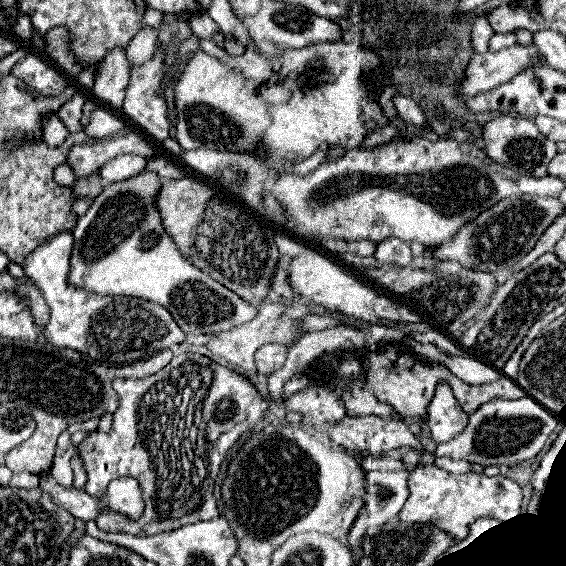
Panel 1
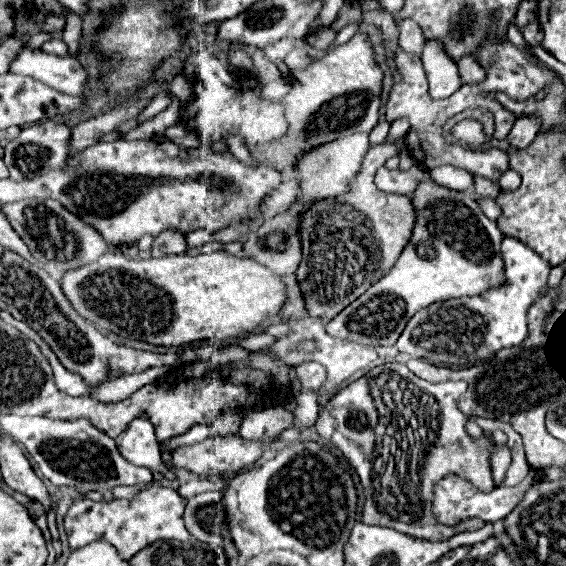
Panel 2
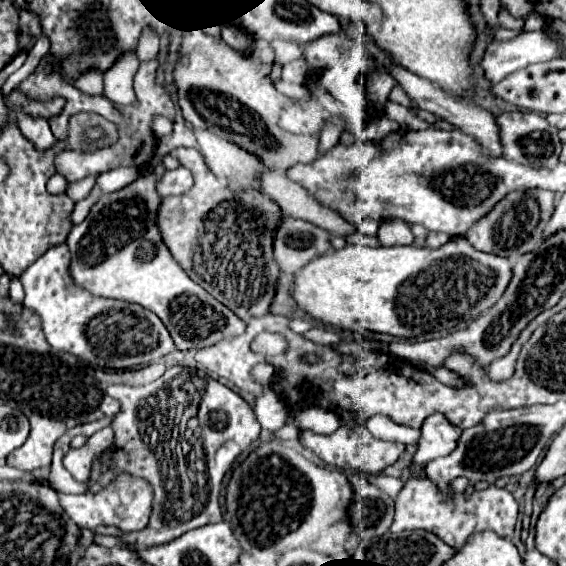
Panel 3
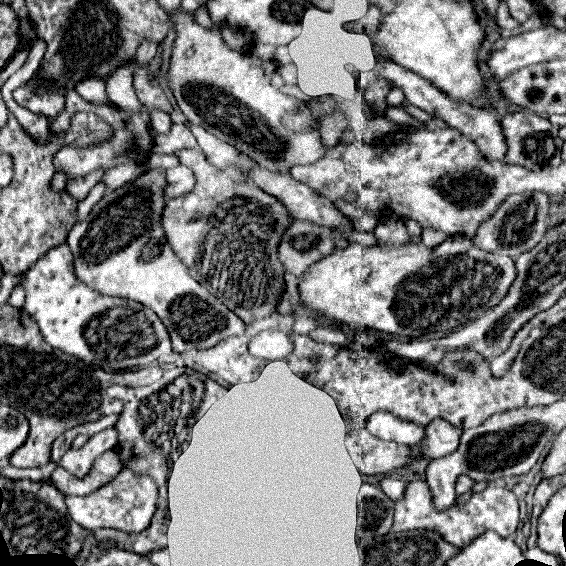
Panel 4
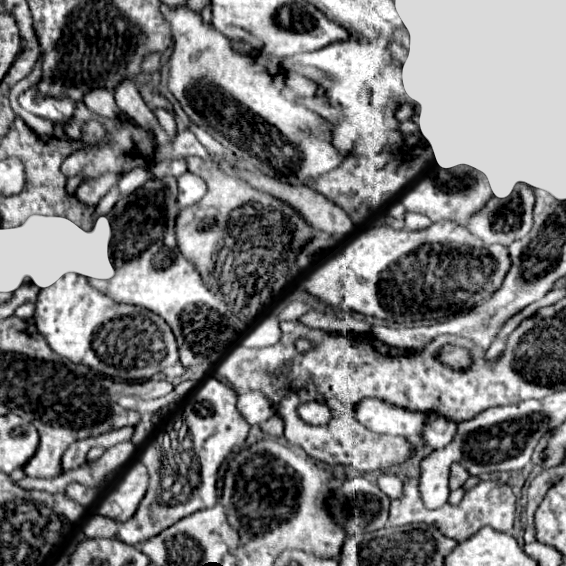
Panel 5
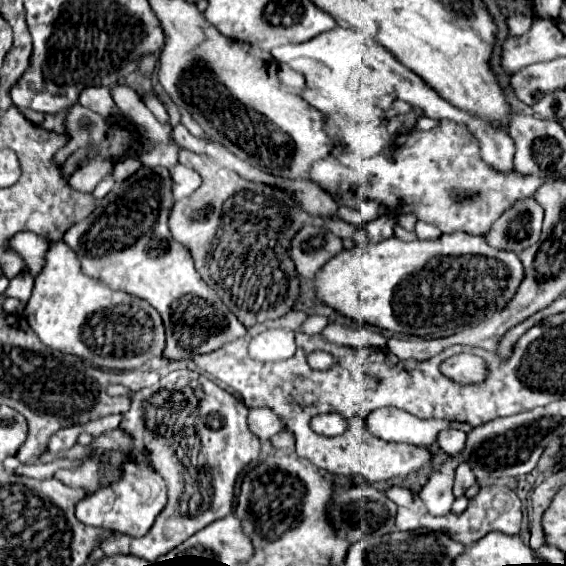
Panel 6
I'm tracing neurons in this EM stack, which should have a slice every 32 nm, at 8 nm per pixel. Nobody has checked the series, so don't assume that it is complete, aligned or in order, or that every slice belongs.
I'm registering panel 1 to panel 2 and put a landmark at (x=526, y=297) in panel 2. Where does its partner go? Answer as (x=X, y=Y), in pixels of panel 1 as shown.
(x=48, y=297)

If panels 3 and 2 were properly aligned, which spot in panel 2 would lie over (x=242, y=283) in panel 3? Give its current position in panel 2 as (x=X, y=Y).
(x=327, y=285)

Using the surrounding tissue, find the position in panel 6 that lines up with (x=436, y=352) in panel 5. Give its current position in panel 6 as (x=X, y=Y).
(x=447, y=363)

